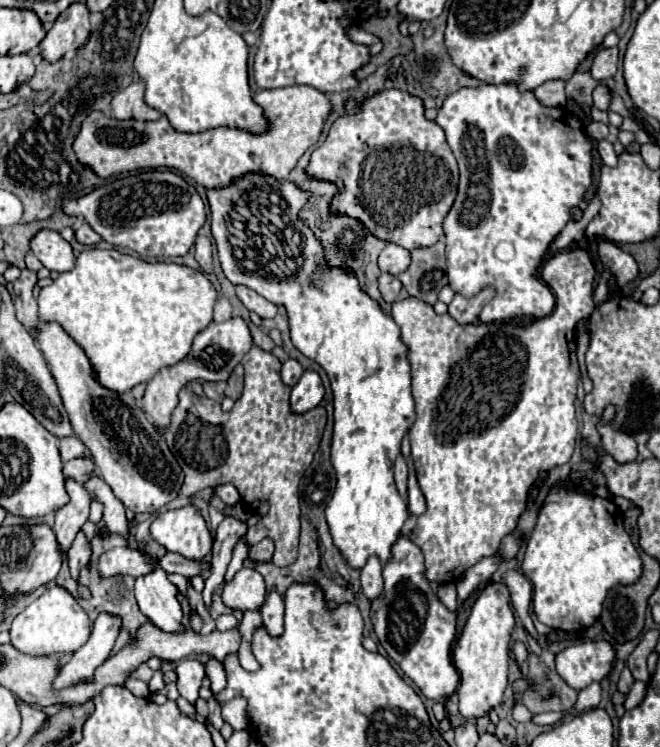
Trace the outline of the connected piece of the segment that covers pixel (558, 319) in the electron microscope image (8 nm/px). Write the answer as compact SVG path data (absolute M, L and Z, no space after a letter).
M578 247L574 251L562 251L548 257L548 261L544 261L542 265L540 277L556 297L554 311L544 319L528 321L522 325L460 325L448 313L438 315L424 301L412 297L396 301L392 305L392 319L400 327L400 337L408 347L408 361L412 367L416 421L410 427L410 443L416 477L428 503L426 513L418 517L416 527L410 533L410 541L424 553L424 575L430 583L454 583L480 559L494 555L504 535L516 529L518 519L526 509L528 491L538 479L540 471L550 471L552 467L564 465L572 457L578 435L574 401L576 383L580 379L574 327L580 315L586 313L586 307L594 303L592 295L596 269L590 253L584 247Z

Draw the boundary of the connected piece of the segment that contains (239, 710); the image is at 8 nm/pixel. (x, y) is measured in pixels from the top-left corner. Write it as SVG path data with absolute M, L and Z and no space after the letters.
M232 699L232 703L226 703L222 707L222 719L228 721L235 731L244 730L248 727L247 700Z

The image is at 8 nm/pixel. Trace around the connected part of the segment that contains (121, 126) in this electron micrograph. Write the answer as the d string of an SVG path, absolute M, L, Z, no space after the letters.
M306 87L262 89L254 93L254 103L264 109L268 129L264 133L250 133L232 127L214 127L202 133L180 133L162 115L156 121L118 121L94 111L84 119L74 151L80 163L88 163L100 177L110 177L122 171L136 169L176 169L206 189L228 187L234 179L246 173L270 175L278 181L286 179L298 157L314 145L320 137L322 125L330 113L330 101L324 93Z

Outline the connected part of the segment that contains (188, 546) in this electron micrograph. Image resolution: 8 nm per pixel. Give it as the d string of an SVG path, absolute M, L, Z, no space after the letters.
M194 505L160 511L152 525L150 535L162 547L186 559L202 559L212 549L212 535L208 525Z

